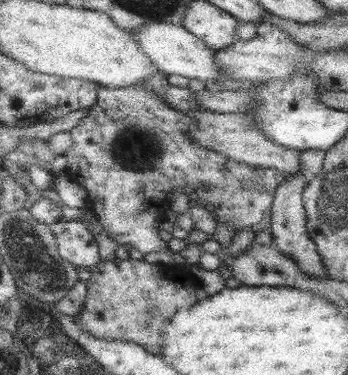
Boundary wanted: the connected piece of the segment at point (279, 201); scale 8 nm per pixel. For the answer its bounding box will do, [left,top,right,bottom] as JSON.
[271,172,329,279]

